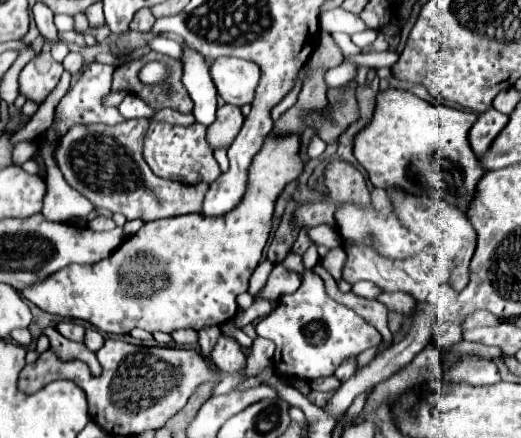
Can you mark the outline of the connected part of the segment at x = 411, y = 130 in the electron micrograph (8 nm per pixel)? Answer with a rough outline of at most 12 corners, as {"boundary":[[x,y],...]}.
{"boundary":[[390,88],[354,140],[370,182],[466,210],[476,112]]}

